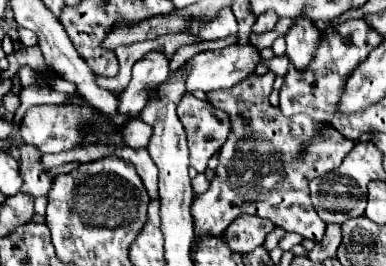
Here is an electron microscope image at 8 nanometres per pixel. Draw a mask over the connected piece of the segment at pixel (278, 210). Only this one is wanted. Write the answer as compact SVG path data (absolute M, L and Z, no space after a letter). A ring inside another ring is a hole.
M266 72L264 76L250 74L242 84L234 84L234 88L208 92L208 100L230 116L232 130L220 148L220 164L210 188L196 196L192 204L194 244L204 236L222 236L228 224L242 214L268 218L274 226L298 232L314 242L320 242L324 236L326 224L310 204L308 182L338 168L354 148L354 142L306 114L298 114L298 118L282 116L280 108L268 102L272 84L274 74ZM302 144L310 146L302 150Z

